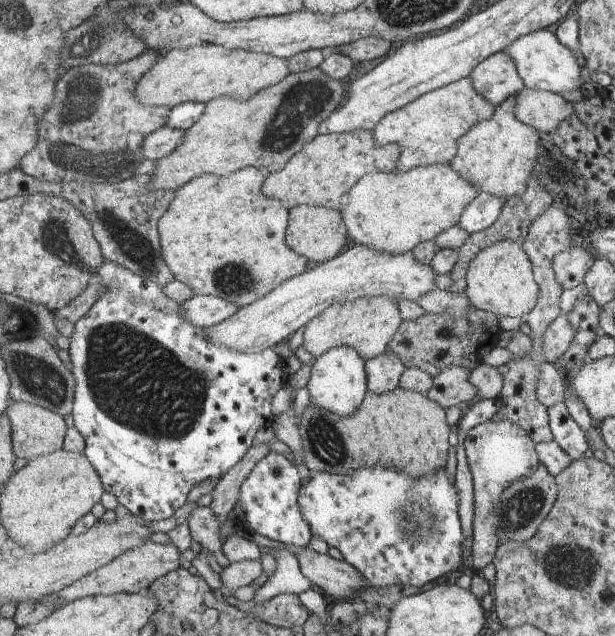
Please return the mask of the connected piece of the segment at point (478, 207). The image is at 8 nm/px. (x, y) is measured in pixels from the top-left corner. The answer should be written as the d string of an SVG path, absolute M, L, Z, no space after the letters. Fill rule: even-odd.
M482 192L472 204L469 204L468 208L465 208L458 225L463 230L467 230L470 235L482 232L497 223L505 208L505 202L507 198Z

